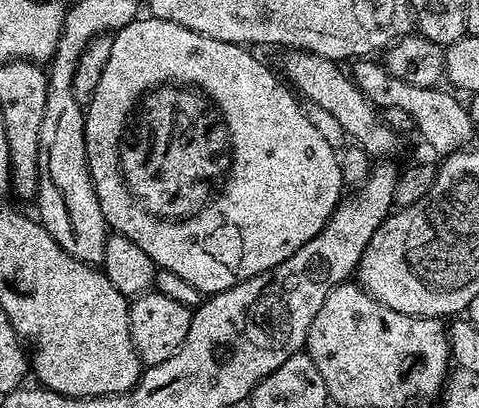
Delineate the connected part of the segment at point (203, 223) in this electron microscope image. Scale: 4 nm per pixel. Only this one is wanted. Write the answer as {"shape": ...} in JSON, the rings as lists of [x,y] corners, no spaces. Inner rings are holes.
{"shape":[[[153,16],[135,18],[123,30],[117,31],[113,40],[112,56],[108,56],[108,65],[100,75],[100,85],[96,88],[89,106],[85,107],[84,124],[84,144],[92,184],[100,200],[100,212],[104,212],[104,220],[113,233],[122,234],[128,240],[132,240],[132,244],[136,244],[153,260],[155,267],[176,272],[180,280],[188,280],[188,284],[192,284],[192,288],[199,290],[203,296],[219,294],[252,276],[275,270],[305,242],[320,233],[344,197],[342,166],[334,155],[337,154],[335,147],[329,146],[321,138],[320,132],[316,132],[316,128],[308,124],[308,116],[304,116],[302,111],[303,103],[277,73],[274,75],[260,59],[252,59],[250,67],[246,70],[245,90],[242,87],[242,66],[237,58],[239,43],[209,38],[175,22]],[[161,86],[191,86],[194,89],[194,110],[182,110],[178,102],[142,102],[153,90],[158,90]]]}

